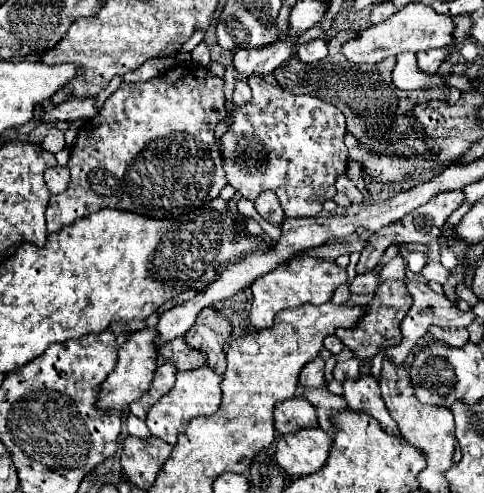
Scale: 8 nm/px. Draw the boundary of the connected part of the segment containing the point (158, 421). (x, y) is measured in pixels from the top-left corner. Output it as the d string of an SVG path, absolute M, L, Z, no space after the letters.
M200 366L196 370L176 372L174 388L166 396L162 396L158 400L158 404L154 404L154 408L150 408L150 412L148 412L146 426L150 428L150 434L162 438L164 442L176 444L176 434L186 428L190 418L210 416L210 414L214 414L218 410L218 406L222 402L220 400L222 398L220 382L222 382L222 376L214 374L214 370L208 368L208 366Z

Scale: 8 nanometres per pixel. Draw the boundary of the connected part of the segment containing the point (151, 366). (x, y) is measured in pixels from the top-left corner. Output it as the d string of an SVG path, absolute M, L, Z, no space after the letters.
M144 328L132 334L132 338L126 340L126 344L120 348L118 352L118 364L116 368L108 374L108 378L102 382L98 400L96 400L96 408L102 412L110 412L110 410L120 410L126 412L128 406L142 398L146 388L150 388L152 382L152 374L156 370L156 348L154 348L154 338L156 338L156 330L154 328Z

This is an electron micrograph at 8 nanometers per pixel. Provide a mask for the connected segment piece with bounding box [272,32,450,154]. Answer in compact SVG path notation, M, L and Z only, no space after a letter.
M340 32L330 42L330 52L326 60L320 60L318 64L302 64L296 56L290 56L288 64L282 64L272 74L276 82L294 92L294 94L308 94L316 96L320 100L326 100L342 110L346 116L348 132L352 132L360 144L366 144L372 150L384 152L404 152L404 154L418 154L422 150L422 138L418 138L418 124L412 118L412 106L418 102L430 102L430 100L448 100L450 88L428 88L428 90L414 90L404 92L398 90L392 84L392 70L396 66L394 58L388 58L380 64L350 64L340 54L340 44L350 40L354 32Z

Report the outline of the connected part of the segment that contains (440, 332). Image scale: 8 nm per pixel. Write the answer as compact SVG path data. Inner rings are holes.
M432 326L430 334L438 340L450 344L450 346L462 346L468 340L468 330L466 328L438 328L438 326Z

